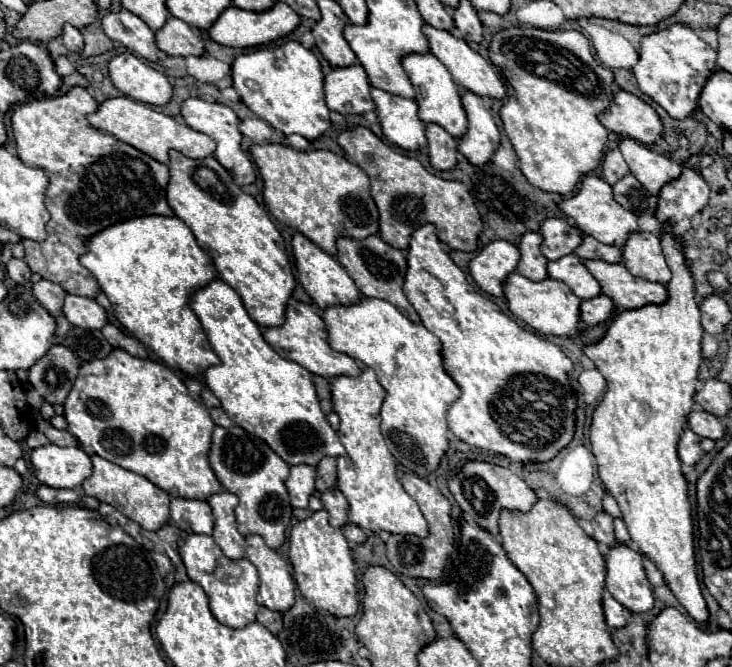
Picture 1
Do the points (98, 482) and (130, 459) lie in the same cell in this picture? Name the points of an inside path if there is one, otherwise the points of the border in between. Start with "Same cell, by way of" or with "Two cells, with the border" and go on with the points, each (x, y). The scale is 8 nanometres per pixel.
Two cells, with the border (90, 455), (97, 454), (126, 470), (130, 470), (130, 472), (144, 476), (152, 484), (168, 492), (171, 497)

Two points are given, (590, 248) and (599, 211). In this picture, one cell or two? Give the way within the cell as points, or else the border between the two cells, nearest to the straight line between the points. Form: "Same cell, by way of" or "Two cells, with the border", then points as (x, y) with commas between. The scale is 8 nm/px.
Two cells, with the border (585, 235), (593, 236), (594, 238), (596, 238), (596, 240), (599, 240), (604, 244), (611, 244), (612, 246), (623, 248)

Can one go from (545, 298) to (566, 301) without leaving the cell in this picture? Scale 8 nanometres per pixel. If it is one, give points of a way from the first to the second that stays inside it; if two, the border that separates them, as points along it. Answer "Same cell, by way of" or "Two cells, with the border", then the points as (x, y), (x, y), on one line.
Same cell, by way of (555, 301)

